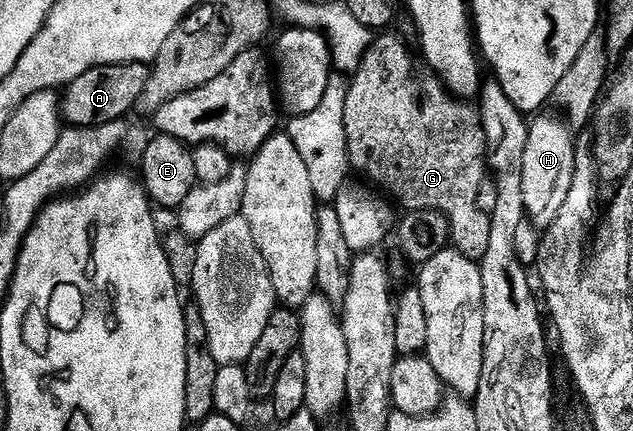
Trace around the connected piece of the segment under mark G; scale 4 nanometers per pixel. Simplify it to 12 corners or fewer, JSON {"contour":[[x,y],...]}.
{"contour":[[379,35],[347,86],[354,172],[482,262],[474,104]]}

